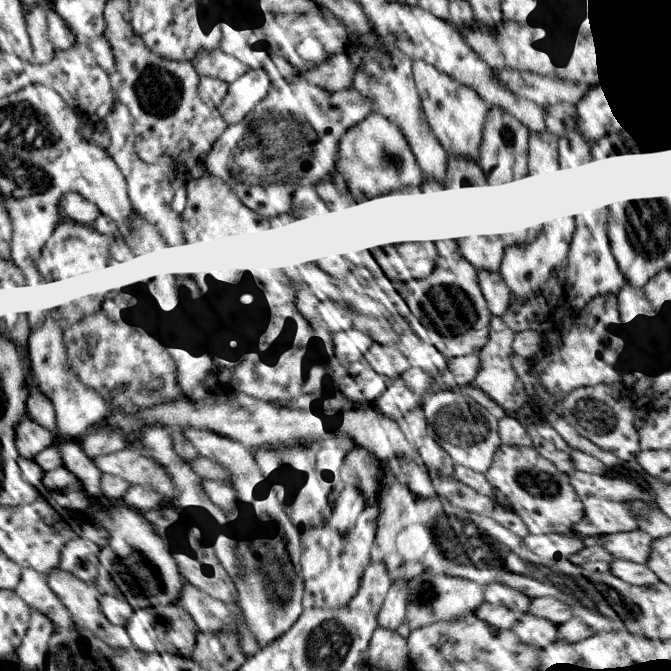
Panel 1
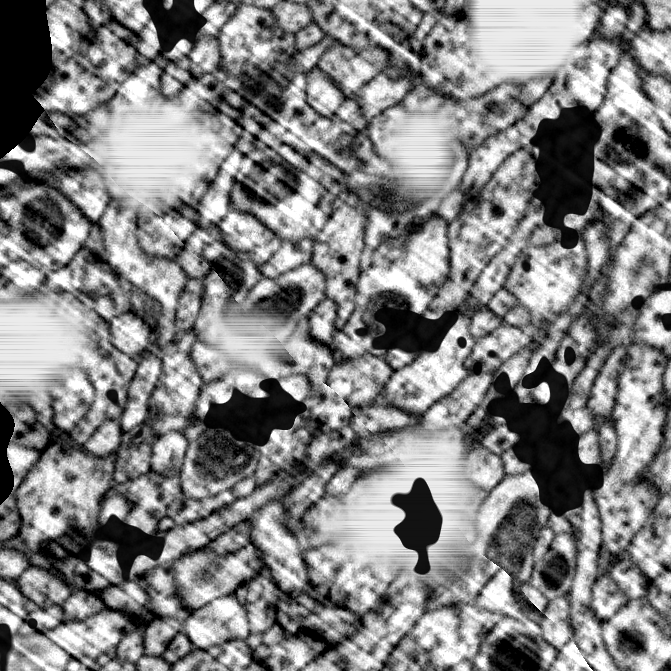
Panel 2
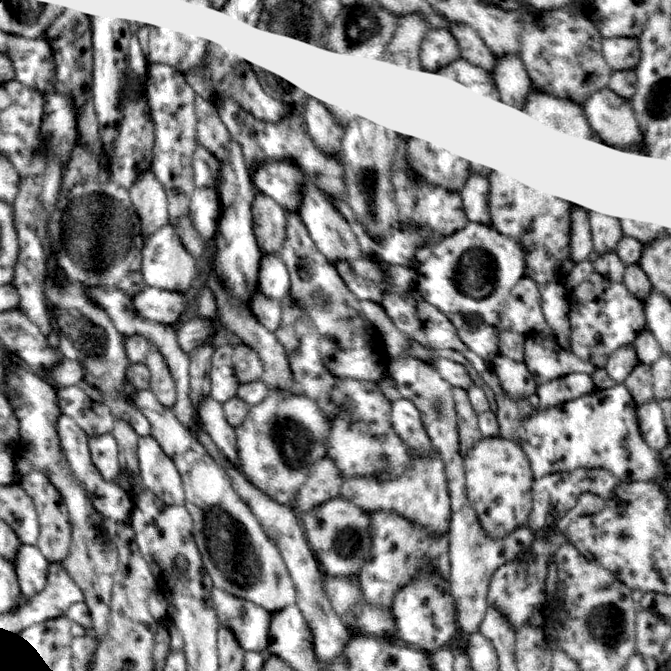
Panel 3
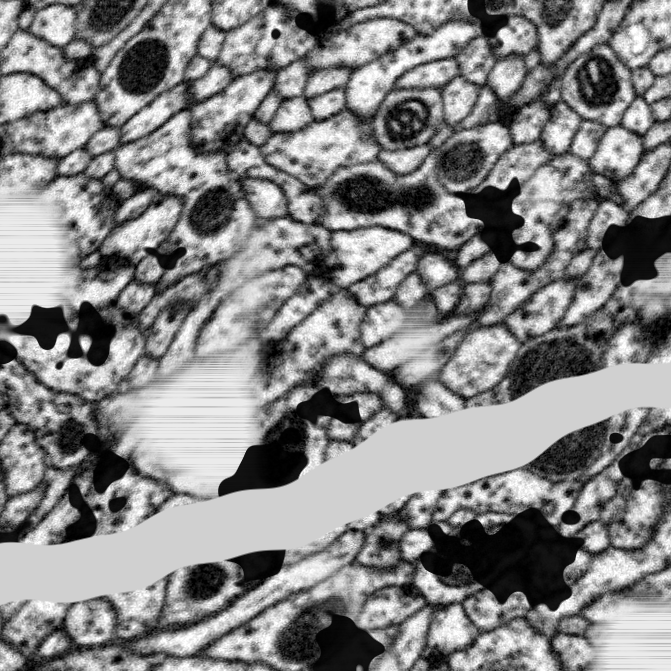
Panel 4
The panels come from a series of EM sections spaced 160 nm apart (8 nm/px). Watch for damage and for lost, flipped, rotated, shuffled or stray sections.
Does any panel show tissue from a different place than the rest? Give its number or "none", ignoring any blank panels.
none

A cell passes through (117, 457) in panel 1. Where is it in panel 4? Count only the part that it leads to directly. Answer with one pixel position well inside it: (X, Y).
(417, 542)

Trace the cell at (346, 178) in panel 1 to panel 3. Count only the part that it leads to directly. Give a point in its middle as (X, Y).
(467, 282)

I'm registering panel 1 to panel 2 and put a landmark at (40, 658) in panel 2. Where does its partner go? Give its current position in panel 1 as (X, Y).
(655, 614)

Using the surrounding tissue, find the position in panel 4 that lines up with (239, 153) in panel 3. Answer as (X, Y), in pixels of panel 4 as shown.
(458, 256)

